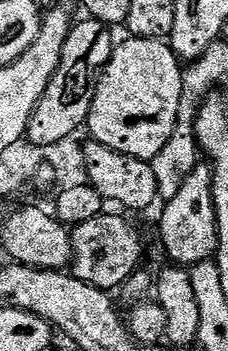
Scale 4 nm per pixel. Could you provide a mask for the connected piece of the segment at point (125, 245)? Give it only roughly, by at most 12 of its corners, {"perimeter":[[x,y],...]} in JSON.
{"perimeter":[[105,214],[71,229],[71,275],[105,290],[137,275],[139,230]]}

